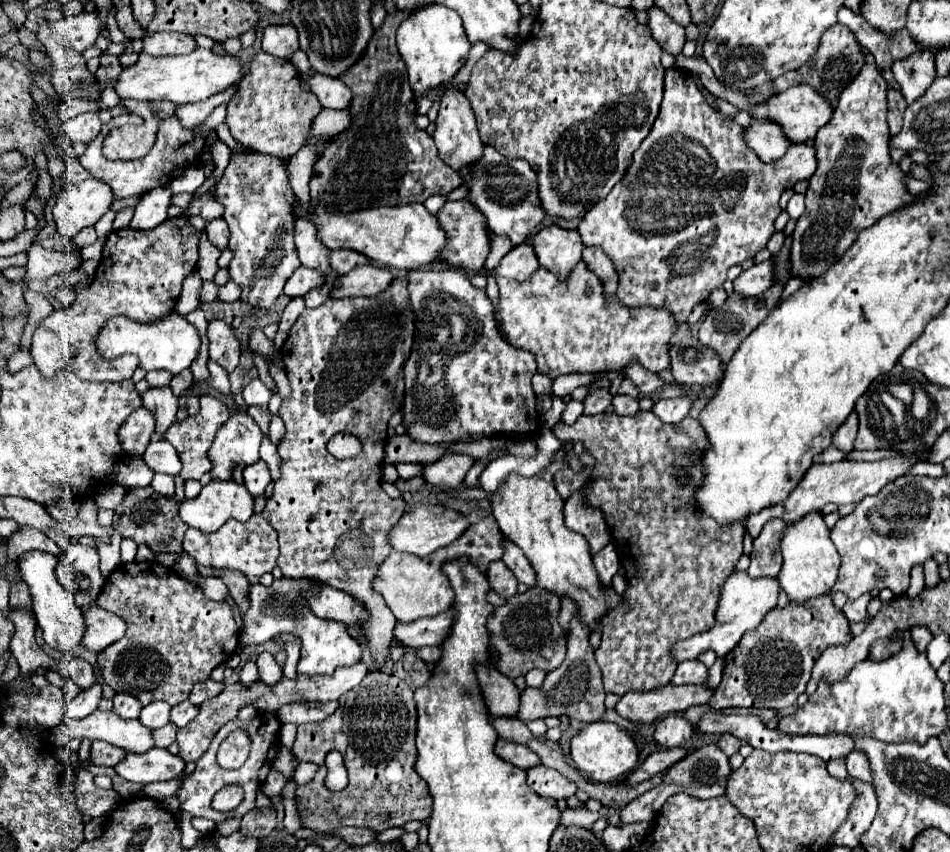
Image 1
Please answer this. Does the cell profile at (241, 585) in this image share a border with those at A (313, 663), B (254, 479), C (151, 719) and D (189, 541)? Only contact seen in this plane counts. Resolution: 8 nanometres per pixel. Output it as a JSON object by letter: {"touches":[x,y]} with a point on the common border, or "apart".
{"A":{"touches":[247,599]},"B":"apart","C":"apart","D":{"touches":[225,569]}}

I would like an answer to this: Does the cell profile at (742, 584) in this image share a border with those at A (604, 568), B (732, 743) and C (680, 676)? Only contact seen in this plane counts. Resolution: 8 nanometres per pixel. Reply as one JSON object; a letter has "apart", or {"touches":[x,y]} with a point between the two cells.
{"A":"apart","B":"apart","C":{"touches":[687,659]}}

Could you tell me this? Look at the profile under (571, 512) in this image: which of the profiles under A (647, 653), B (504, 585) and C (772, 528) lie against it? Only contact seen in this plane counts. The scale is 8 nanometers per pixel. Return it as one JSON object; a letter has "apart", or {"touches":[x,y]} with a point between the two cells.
{"A":{"touches":[600,512]},"B":"apart","C":"apart"}

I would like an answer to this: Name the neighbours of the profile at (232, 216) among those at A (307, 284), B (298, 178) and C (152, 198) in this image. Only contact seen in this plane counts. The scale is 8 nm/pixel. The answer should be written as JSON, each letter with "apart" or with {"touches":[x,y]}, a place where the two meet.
{"A":{"touches":[289,278]},"B":{"touches":[289,179]},"C":"apart"}

